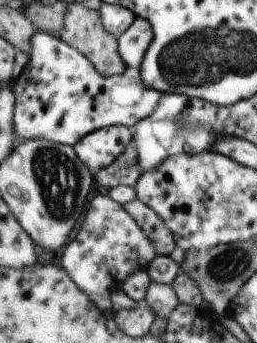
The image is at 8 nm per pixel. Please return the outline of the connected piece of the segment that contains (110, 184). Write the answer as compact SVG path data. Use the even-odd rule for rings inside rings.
M133 140L130 148L112 166L98 172L97 181L109 190L124 185L136 188L142 176L138 151Z

